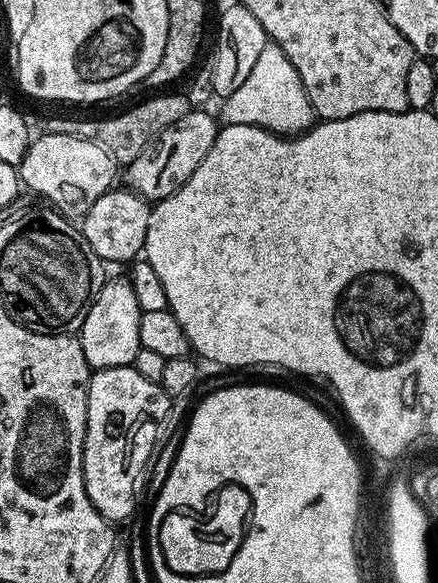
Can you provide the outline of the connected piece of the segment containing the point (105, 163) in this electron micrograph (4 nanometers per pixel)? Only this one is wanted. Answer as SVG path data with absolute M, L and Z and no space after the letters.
M42 133L31 142L20 168L23 184L47 199L51 208L57 209L71 221L81 220L96 205L105 191L115 186L116 164L105 147L96 141L75 135Z

